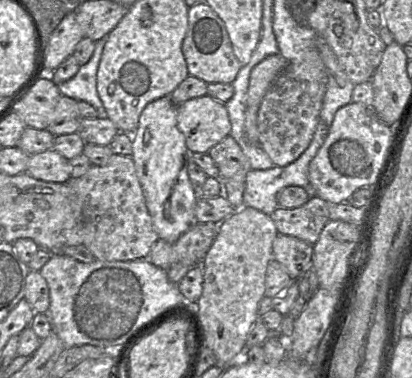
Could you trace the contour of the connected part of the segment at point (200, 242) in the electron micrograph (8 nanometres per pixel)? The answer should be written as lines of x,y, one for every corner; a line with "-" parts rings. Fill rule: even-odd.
214,222
197,223
173,243
159,238
148,259
166,270
177,262
190,266
201,265
217,236
218,227
219,224

